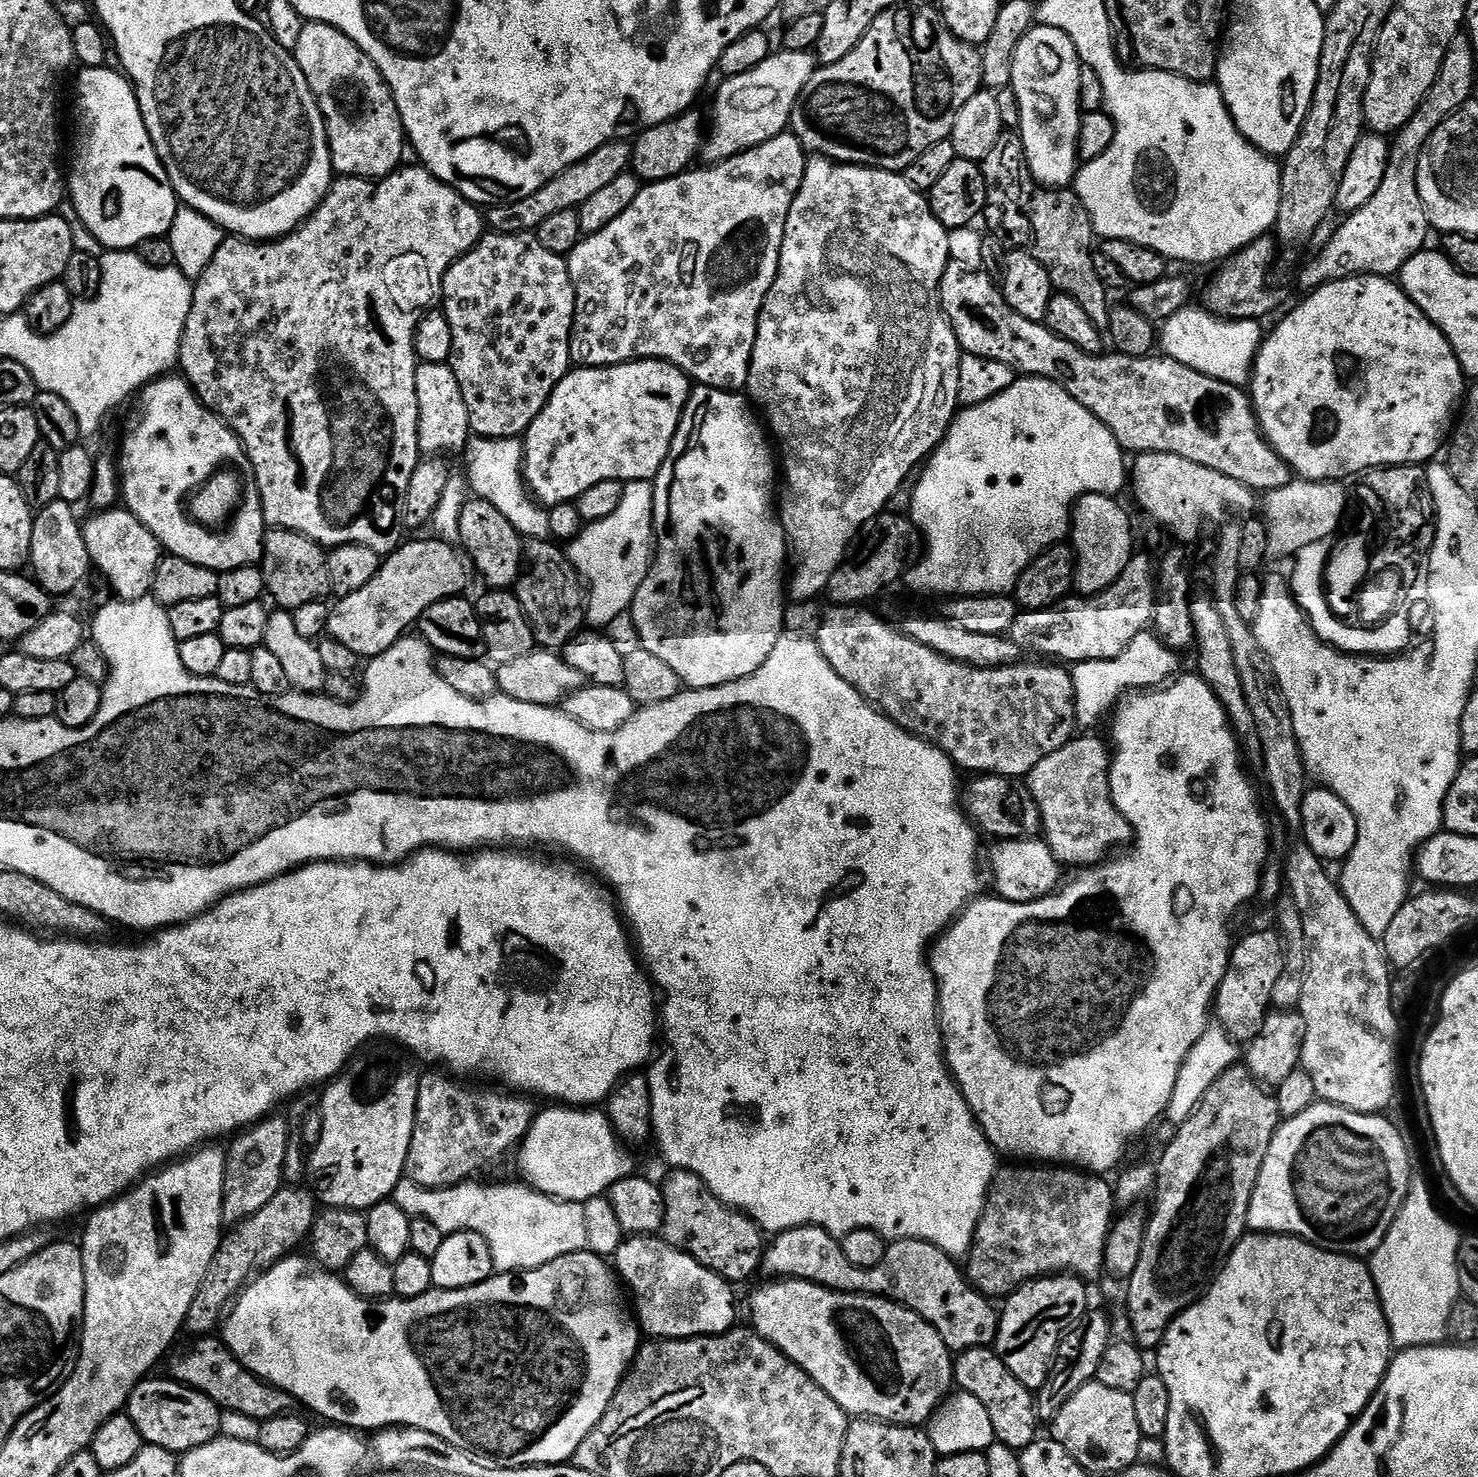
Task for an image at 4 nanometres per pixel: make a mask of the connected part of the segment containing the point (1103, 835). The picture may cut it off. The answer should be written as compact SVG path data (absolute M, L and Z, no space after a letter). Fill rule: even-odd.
M1077 735L1069 744L1062 746L1062 750L1054 750L1050 758L1042 758L1042 762L1038 762L1038 766L1034 766L1034 770L1030 770L1026 777L1030 794L1034 802L1038 802L1042 838L1050 846L1054 858L1060 860L1061 865L1099 864L1109 854L1115 853L1119 849L1116 848L1119 844L1128 846L1133 843L1134 833L1131 819L1121 809L1121 813L1116 809L1117 801L1108 785L1108 772L1112 769L1112 752L1109 745L1105 744L1096 736Z

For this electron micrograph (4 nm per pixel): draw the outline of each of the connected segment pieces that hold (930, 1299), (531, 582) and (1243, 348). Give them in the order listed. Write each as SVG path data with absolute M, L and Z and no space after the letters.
M807 1224L801 1228L791 1228L779 1233L776 1240L767 1245L763 1271L772 1278L791 1278L794 1280L809 1280L815 1284L821 1284L824 1288L829 1288L835 1292L854 1292L857 1294L867 1294L869 1296L883 1296L885 1300L895 1300L897 1304L903 1304L912 1312L917 1312L927 1324L934 1326L942 1338L942 1342L947 1346L948 1351L959 1354L971 1348L987 1348L995 1345L996 1331L1000 1328L997 1309L992 1309L993 1301L984 1293L973 1288L967 1275L962 1271L953 1257L948 1256L938 1246L934 1246L925 1240L897 1240L889 1243L886 1250L886 1258L878 1262L878 1266L873 1268L855 1268L846 1259L846 1254L842 1254L842 1246L837 1237L832 1236L826 1230L822 1230L813 1224Z
M532 538L525 543L524 559L526 571L518 581L520 605L532 627L532 637L544 650L560 650L585 627L586 624L586 592L582 587L581 577L572 563L568 561L565 549L551 539L536 540Z
M1189 306L1163 321L1158 332L1158 348L1163 355L1174 358L1174 362L1198 370L1198 374L1244 388L1252 379L1252 365L1266 335L1260 327L1258 320L1226 320L1203 307Z

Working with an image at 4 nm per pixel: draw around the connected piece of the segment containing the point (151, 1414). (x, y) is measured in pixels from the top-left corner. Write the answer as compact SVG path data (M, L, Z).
M145 1378L132 1391L126 1405L126 1414L138 1426L138 1434L145 1444L162 1446L166 1450L183 1454L194 1450L198 1446L206 1446L211 1440L217 1439L220 1432L221 1408L206 1394L178 1384L171 1378L152 1380Z

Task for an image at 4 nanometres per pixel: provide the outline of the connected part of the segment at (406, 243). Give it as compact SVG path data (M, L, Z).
M401 167L377 180L359 176L337 179L311 216L296 231L278 240L257 242L225 238L210 266L206 266L199 280L195 281L190 318L186 318L182 334L179 371L196 391L196 397L211 412L217 412L242 442L252 464L251 475L260 491L265 525L268 528L294 530L328 550L343 544L357 544L387 554L395 552L405 539L402 513L406 490L410 490L410 474L414 474L422 459L418 446L418 361L414 350L414 334L425 311L435 309L441 303L444 275L450 266L465 256L486 232L486 220L477 205L455 192L449 184L444 184L427 168L415 167Z

